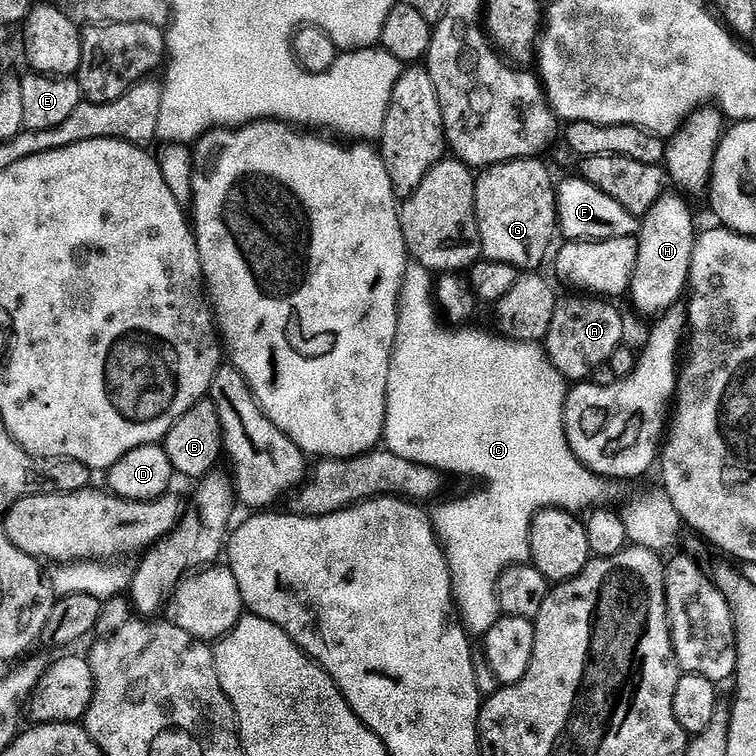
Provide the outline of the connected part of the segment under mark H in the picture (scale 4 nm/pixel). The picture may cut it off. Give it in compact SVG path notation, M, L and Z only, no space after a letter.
M660 196L647 216L643 217L638 233L640 249L636 273L632 275L630 297L632 296L640 311L648 316L653 315L652 317L669 311L675 305L672 303L683 294L684 287L688 284L688 271L694 265L698 227L692 221L692 212L683 200L685 197L680 196Z

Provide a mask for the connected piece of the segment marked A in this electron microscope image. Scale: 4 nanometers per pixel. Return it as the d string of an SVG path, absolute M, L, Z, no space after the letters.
M568 294L565 298L557 299L554 310L554 322L550 322L546 352L555 369L568 382L584 382L611 361L614 350L618 350L624 343L624 316L615 308L615 303L604 298L597 298L592 294Z

